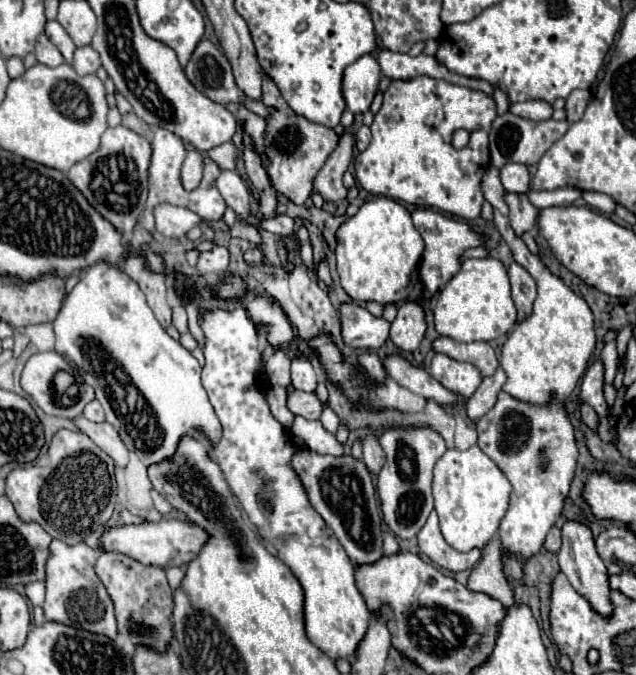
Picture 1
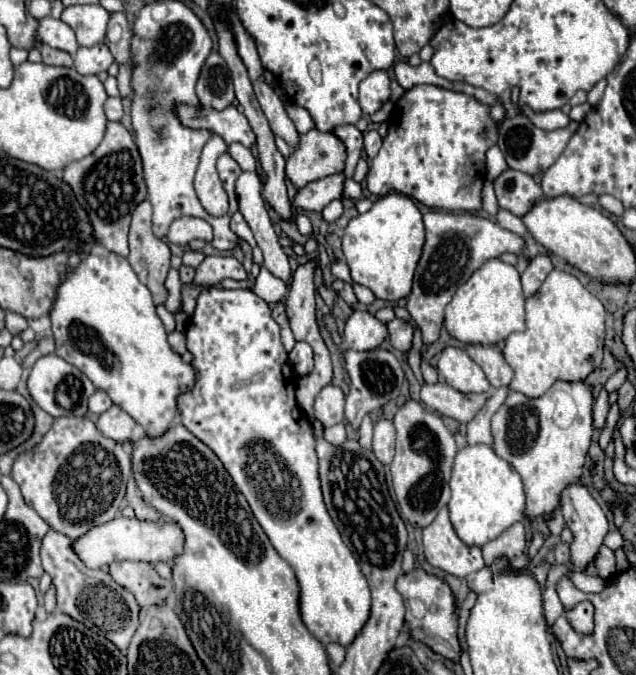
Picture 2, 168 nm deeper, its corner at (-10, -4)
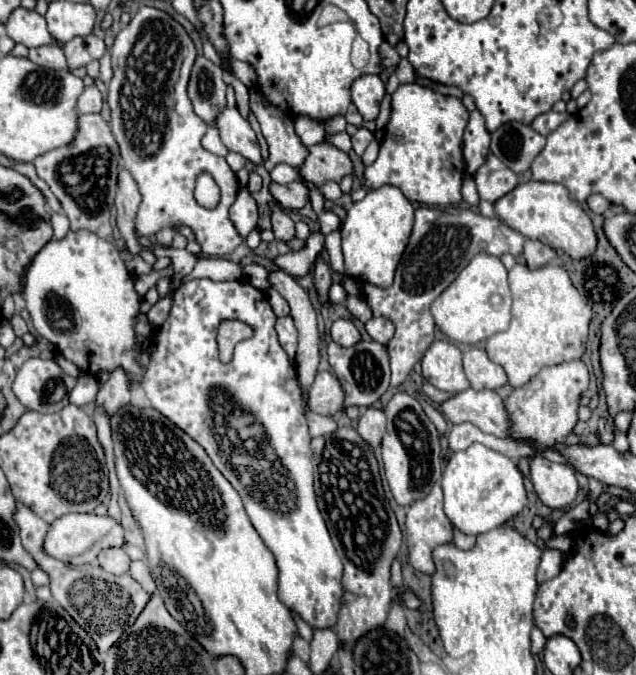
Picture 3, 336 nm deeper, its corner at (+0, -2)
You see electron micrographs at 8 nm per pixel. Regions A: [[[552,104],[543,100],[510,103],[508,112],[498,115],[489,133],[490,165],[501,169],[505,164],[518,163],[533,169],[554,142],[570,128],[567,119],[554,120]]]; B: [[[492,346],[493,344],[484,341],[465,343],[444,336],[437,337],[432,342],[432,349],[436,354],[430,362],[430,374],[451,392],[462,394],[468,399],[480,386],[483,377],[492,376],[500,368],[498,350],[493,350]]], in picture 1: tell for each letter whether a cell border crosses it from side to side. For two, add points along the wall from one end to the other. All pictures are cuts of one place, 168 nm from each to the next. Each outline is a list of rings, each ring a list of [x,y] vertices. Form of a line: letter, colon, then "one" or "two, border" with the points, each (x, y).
A: two, border (508, 112), (510, 111), (513, 114), (533, 120), (552, 117)
B: two, border (436, 353), (445, 353), (454, 359), (468, 361), (483, 376)

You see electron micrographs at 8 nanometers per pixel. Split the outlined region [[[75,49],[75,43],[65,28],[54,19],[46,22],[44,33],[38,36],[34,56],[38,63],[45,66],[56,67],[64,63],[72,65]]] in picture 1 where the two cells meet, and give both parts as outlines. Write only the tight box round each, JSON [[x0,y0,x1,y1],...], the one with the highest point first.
[[44,19,76,65],[34,33,65,67]]

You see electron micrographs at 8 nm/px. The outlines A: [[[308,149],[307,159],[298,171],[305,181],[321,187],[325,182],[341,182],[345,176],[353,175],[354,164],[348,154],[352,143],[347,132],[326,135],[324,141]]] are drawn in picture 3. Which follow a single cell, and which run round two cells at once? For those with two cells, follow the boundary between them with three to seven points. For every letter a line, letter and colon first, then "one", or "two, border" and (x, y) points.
A: two, border (324, 141), (336, 147), (347, 153)

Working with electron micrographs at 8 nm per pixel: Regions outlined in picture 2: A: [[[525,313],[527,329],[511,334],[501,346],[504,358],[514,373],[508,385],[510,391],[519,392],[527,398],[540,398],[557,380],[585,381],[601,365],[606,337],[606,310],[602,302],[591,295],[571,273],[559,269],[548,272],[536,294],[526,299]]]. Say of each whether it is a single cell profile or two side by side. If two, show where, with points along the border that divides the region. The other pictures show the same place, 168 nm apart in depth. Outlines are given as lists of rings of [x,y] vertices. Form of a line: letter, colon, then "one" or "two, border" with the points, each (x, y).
A: one

